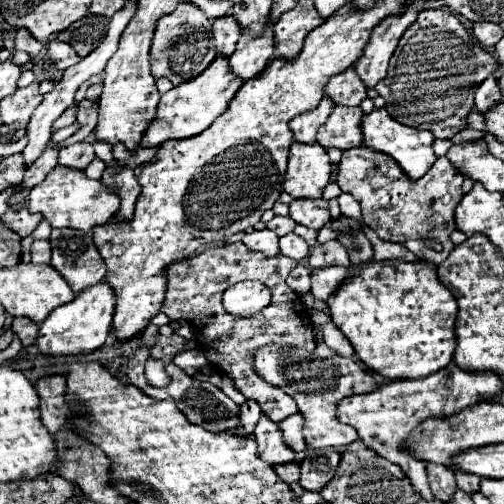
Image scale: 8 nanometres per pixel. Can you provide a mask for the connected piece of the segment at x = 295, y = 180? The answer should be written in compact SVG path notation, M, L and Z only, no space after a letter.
M293 142L289 148L289 164L285 172L283 190L299 198L323 198L323 190L329 184L331 162L323 146Z

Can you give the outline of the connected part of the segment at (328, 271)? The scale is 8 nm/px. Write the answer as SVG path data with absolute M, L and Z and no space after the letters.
M341 266L313 270L313 274L311 274L311 282L313 282L311 294L317 300L327 302L337 292L337 286L341 286L341 282L345 282L345 278L349 278L351 272L353 272L353 268L341 268Z

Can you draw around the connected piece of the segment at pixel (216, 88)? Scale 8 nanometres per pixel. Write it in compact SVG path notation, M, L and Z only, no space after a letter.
M217 56L201 76L197 76L161 96L157 116L153 118L149 130L145 130L141 146L151 148L151 146L163 144L165 140L183 140L183 138L201 134L203 130L207 130L209 124L213 124L213 120L217 116L221 116L227 110L229 102L233 100L233 96L241 88L241 84L243 82L237 76L233 76L233 72L229 72L227 58Z

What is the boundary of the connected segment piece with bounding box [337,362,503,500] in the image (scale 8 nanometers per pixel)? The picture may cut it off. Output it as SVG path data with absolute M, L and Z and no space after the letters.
M451 362L449 366L445 366L443 370L427 378L391 380L391 382L383 382L377 390L369 394L343 398L337 404L337 420L353 426L359 432L359 438L363 440L363 444L369 446L373 452L401 466L401 470L405 470L405 476L409 476L409 480L413 482L413 490L417 490L421 498L433 500L433 494L427 482L425 462L413 458L409 450L403 450L401 448L403 440L423 420L433 416L453 416L467 406L475 406L477 402L481 402L481 398L491 398L501 394L501 390L503 390L503 382L493 372L467 372L457 368L455 362Z

